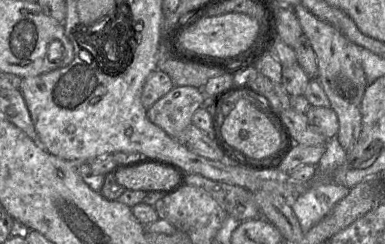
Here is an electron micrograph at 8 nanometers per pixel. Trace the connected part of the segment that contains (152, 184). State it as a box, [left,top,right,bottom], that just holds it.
[114,163,183,192]

